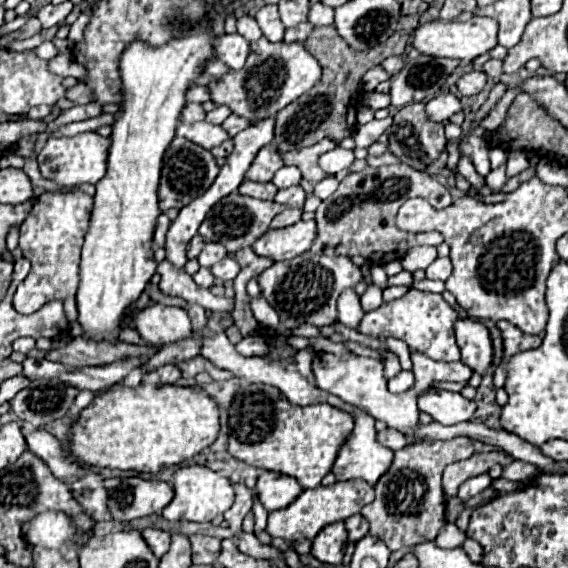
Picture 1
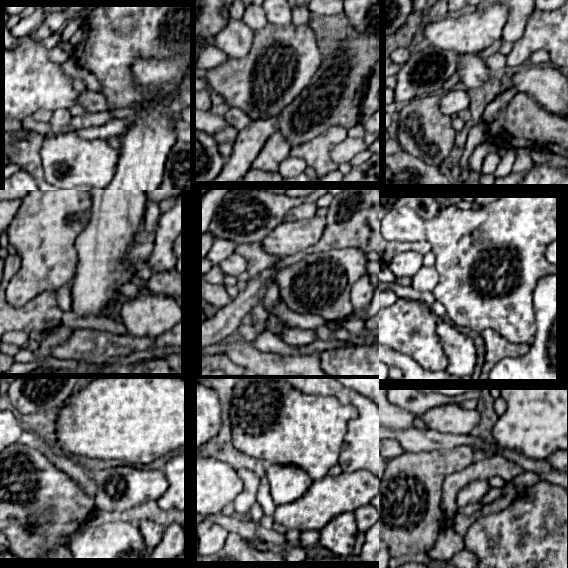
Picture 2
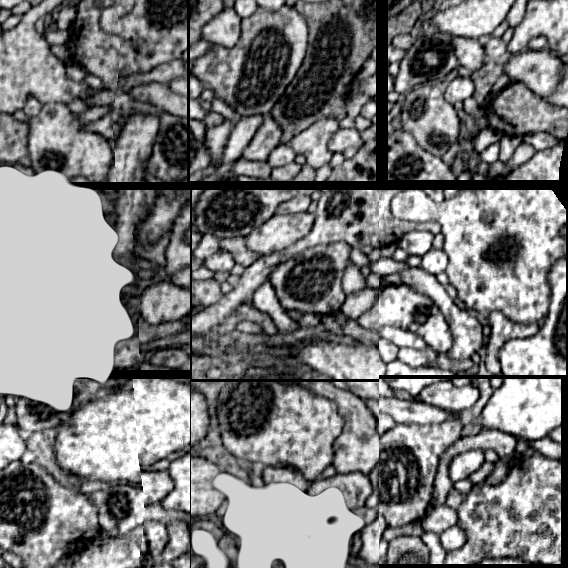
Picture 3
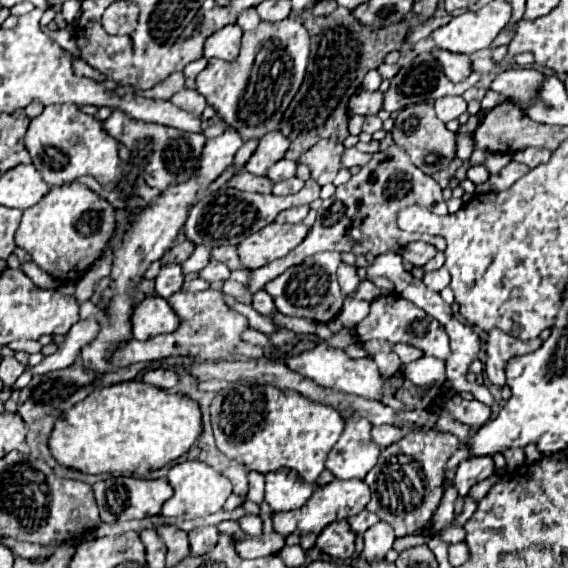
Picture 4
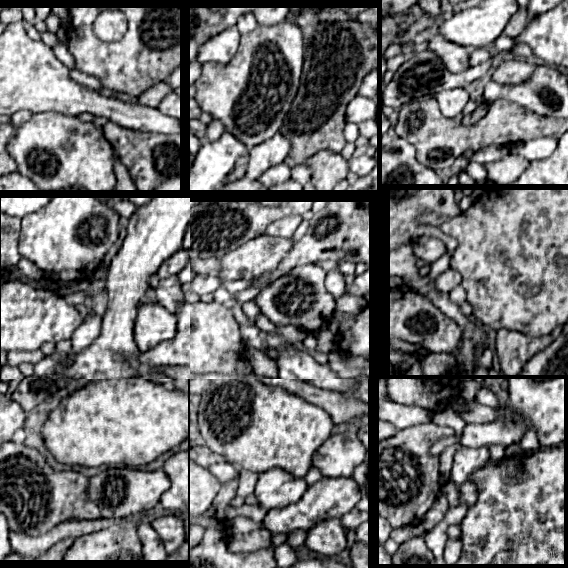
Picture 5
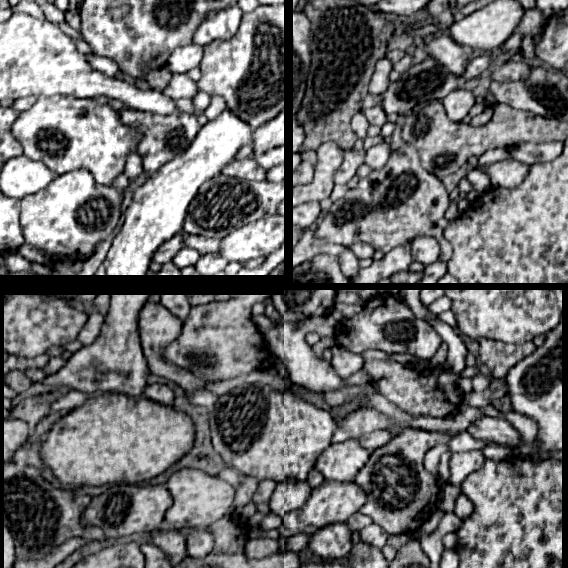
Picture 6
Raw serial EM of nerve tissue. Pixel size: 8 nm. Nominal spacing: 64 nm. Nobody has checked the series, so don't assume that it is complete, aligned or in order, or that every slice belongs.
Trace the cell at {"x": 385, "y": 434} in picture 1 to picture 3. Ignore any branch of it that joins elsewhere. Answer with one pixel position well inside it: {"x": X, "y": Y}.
{"x": 382, "y": 423}

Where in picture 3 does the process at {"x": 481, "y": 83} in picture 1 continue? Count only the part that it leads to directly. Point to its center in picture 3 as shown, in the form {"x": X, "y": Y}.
{"x": 472, "y": 54}

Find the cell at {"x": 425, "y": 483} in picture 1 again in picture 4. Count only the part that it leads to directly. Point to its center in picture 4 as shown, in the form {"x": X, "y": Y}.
{"x": 408, "y": 484}

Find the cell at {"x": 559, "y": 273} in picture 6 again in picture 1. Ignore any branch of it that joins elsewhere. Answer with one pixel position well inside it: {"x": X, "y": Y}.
{"x": 500, "y": 274}

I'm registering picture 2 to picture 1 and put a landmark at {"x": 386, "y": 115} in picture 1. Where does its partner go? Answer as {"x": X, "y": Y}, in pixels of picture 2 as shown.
{"x": 392, "y": 109}

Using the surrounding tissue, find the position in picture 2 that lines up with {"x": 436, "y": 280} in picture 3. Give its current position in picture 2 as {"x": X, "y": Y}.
{"x": 427, "y": 301}

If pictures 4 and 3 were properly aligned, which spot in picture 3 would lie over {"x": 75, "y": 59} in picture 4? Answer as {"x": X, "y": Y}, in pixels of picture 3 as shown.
{"x": 71, "y": 59}

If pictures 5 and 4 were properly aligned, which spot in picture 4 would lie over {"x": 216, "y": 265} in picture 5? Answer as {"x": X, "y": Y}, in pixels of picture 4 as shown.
{"x": 226, "y": 253}

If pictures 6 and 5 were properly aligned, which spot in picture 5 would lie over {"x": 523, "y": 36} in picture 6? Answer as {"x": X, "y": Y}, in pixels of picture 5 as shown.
{"x": 518, "y": 31}

